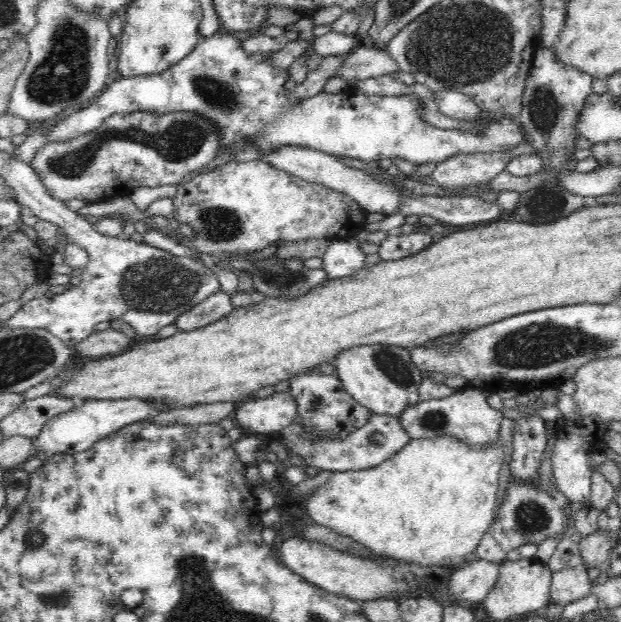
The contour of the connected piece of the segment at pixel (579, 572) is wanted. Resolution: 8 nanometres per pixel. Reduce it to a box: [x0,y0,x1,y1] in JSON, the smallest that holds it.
[551,566,598,606]

